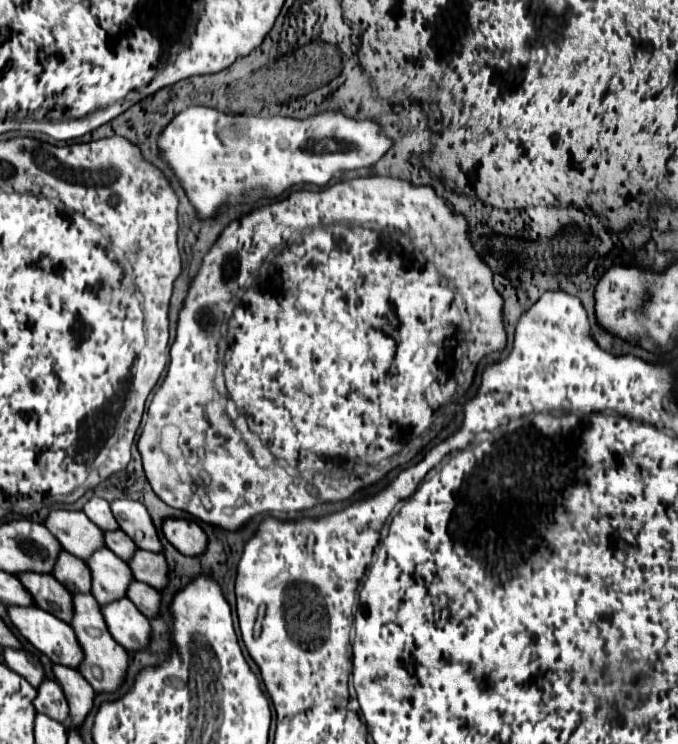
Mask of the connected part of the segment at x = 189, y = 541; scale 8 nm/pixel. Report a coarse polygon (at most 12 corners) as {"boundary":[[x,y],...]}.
{"boundary":[[165,519],[163,535],[185,555],[201,555],[207,535],[189,519]]}

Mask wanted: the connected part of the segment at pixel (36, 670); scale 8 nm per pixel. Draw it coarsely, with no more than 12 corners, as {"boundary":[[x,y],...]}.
{"boundary":[[3,649],[5,663],[33,687],[43,679],[39,659],[23,649]]}

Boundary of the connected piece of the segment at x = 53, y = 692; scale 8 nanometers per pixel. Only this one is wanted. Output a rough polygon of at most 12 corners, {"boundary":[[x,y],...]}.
{"boundary":[[45,679],[33,705],[55,721],[69,715],[63,689]]}

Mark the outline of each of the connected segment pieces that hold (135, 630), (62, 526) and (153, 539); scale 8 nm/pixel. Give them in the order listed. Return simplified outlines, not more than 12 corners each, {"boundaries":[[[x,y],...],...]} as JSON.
{"boundaries":[[[127,597],[101,605],[127,651],[149,643],[149,619]],[[55,509],[43,525],[65,551],[87,559],[105,545],[83,511]],[[111,501],[119,527],[139,549],[161,551],[155,525],[141,503]]]}

